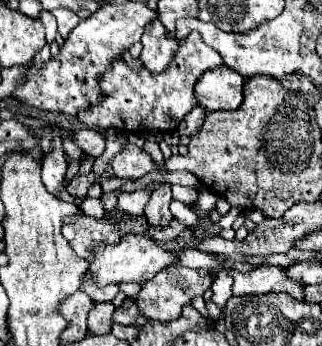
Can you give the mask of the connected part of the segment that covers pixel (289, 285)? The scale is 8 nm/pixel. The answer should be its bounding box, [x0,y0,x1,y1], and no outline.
[233,266,303,298]

